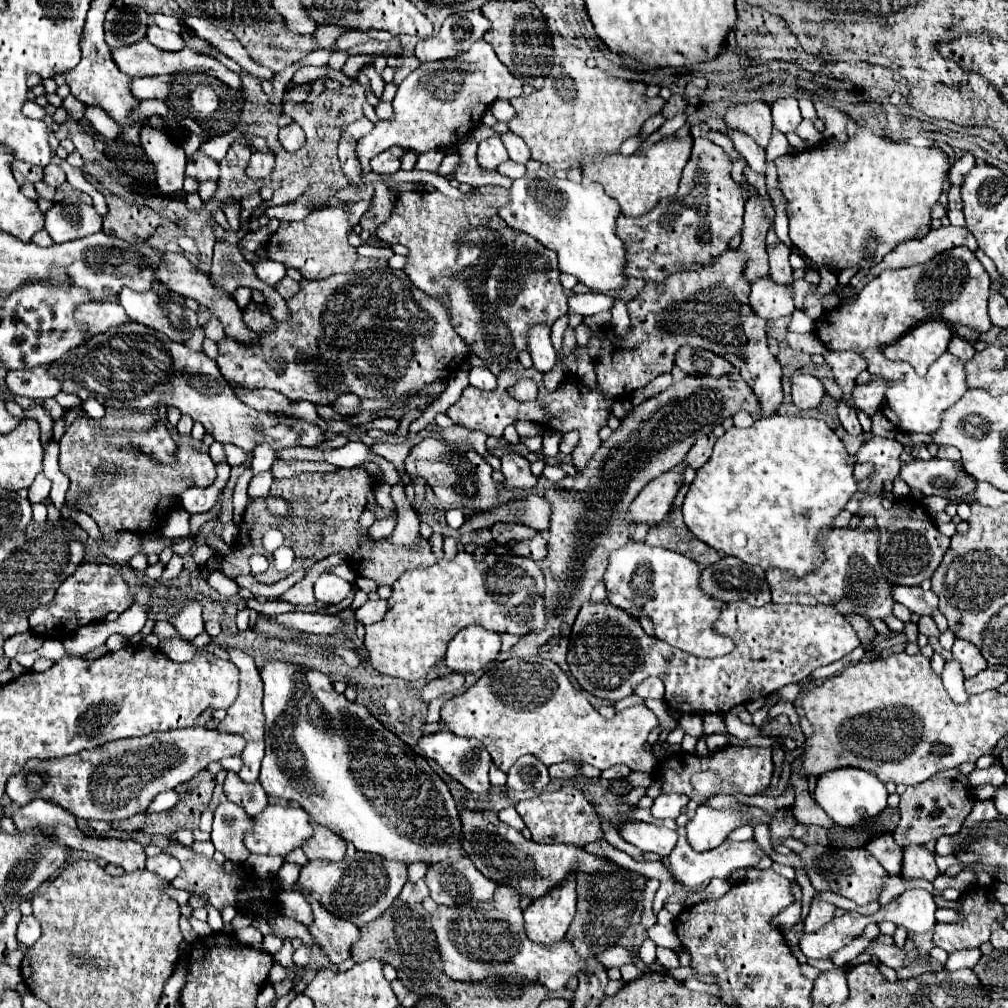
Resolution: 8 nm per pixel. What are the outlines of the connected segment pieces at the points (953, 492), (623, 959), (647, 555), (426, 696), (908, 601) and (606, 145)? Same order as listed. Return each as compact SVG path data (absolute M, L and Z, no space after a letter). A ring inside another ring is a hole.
M930 459L914 461L902 465L900 477L912 487L920 489L924 495L940 495L944 499L958 499L968 505L976 503L976 479L962 469L960 463L950 459Z
M610 947L610 949L602 951L602 953L598 953L596 957L600 959L600 963L604 963L606 969L630 963L630 955L628 955L628 951L624 947Z
M628 541L624 547L616 549L610 555L604 583L608 589L608 601L620 609L626 609L634 617L648 615L654 621L654 629L656 629L658 639L672 643L674 647L678 647L690 655L696 655L696 657L720 657L720 655L726 655L734 649L732 639L712 631L712 623L718 617L724 603L700 593L698 577L700 577L700 567L694 561L690 561L688 557L684 557L676 551L664 549L664 547L652 547L644 541Z
M450 673L446 677L438 677L438 679L432 679L426 683L426 687L420 691L420 699L424 703L432 701L434 697L440 697L444 693L454 693L458 691L460 687L464 685L464 675L456 675L456 673Z
M892 587L892 599L906 605L910 611L918 615L930 615L930 611L938 605L938 597L932 591L924 591L922 587Z
M568 55L568 57L564 57L564 63L560 63L558 73L550 73L548 77L544 77L542 89L534 91L528 97L510 99L510 105L514 107L516 115L506 125L510 131L514 131L516 135L520 135L524 139L524 143L530 149L532 159L548 163L552 169L570 169L570 167L580 167L580 155L612 153L628 137L638 137L644 121L650 115L662 111L664 99L648 97L644 83L614 79L596 67L594 69L588 67L586 61L582 61L574 55Z

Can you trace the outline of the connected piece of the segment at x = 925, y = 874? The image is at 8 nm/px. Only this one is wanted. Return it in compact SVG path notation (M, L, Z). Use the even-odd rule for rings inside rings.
M908 845L904 849L904 879L928 879L934 881L938 875L938 867L934 861L934 853L930 853L924 845Z

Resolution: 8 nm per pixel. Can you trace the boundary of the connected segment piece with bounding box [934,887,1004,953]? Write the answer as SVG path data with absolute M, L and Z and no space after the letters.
M974 887L970 891L964 891L960 897L962 903L962 911L966 915L966 919L958 925L946 925L946 923L938 923L934 929L934 943L936 947L942 947L944 951L952 953L958 949L968 949L968 947L978 947L984 941L990 941L990 933L994 929L1002 927L1004 921L1004 909L1002 905L996 901L992 887Z

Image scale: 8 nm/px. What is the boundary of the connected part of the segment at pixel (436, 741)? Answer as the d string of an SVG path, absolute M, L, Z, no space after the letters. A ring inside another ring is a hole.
M438 731L434 735L424 735L418 745L426 757L432 757L450 777L460 781L468 791L486 793L490 789L488 769L490 769L492 759L490 759L486 747L478 739L464 739L464 737L454 735L452 731Z

